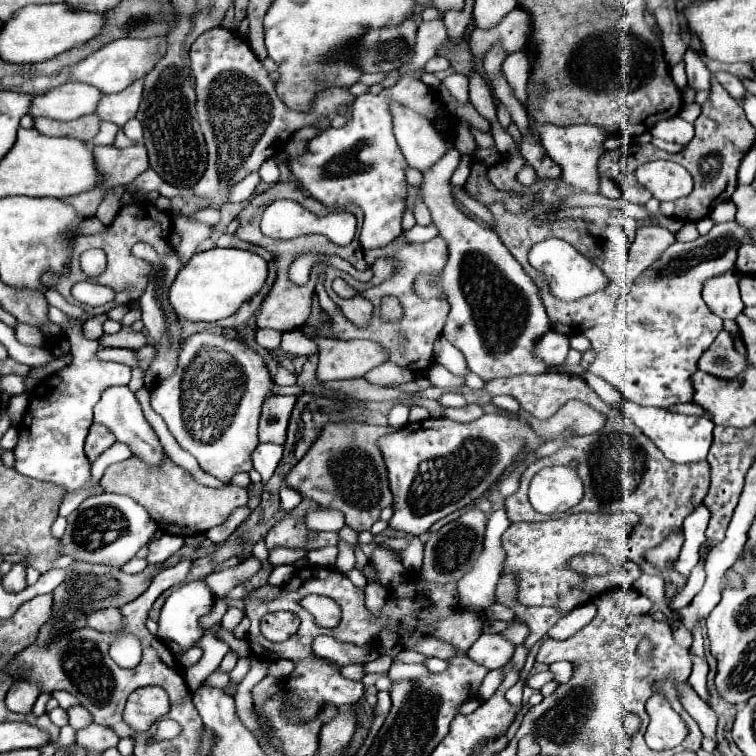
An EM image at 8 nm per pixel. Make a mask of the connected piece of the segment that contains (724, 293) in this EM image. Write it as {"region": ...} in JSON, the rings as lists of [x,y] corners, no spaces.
{"region":[[[731,268],[727,274],[719,274],[719,278],[709,278],[703,286],[703,300],[721,318],[735,320],[737,314],[745,308],[739,296],[739,278],[741,274]]]}

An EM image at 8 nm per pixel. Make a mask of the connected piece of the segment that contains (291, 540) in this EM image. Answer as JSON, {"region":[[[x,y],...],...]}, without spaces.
{"region":[[[303,500],[293,512],[287,514],[287,518],[283,518],[279,524],[275,524],[269,530],[267,538],[265,538],[267,550],[279,548],[279,546],[285,546],[285,548],[301,548],[305,544],[305,540],[307,540],[307,528],[303,524],[303,518],[313,508],[317,508],[315,502]]]}

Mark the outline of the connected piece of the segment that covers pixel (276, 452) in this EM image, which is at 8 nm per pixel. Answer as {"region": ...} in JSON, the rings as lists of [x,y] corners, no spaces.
{"region":[[[259,444],[255,448],[253,468],[261,474],[263,484],[273,476],[275,468],[277,468],[277,464],[281,460],[281,454],[283,454],[283,446],[279,446],[279,444]]]}

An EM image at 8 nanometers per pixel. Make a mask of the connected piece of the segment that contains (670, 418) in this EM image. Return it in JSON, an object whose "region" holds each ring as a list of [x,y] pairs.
{"region":[[[623,400],[619,404],[619,408],[665,454],[667,460],[671,460],[675,464],[687,464],[687,462],[703,462],[707,458],[707,452],[711,446],[711,432],[715,426],[707,414],[685,416],[685,414],[675,414],[675,412],[669,412],[663,408],[645,408],[645,406],[627,402],[627,400]]]}

